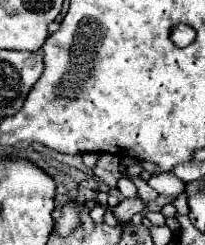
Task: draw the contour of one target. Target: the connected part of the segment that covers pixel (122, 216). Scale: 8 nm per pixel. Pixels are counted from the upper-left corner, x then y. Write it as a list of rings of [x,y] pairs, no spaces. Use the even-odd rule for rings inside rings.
[[[135,196],[135,198],[123,200],[119,206],[115,206],[115,208],[113,208],[113,216],[117,218],[119,224],[125,224],[125,222],[131,220],[131,216],[133,216],[135,212],[143,212],[143,210],[145,210],[145,202],[143,202],[139,196]]]

